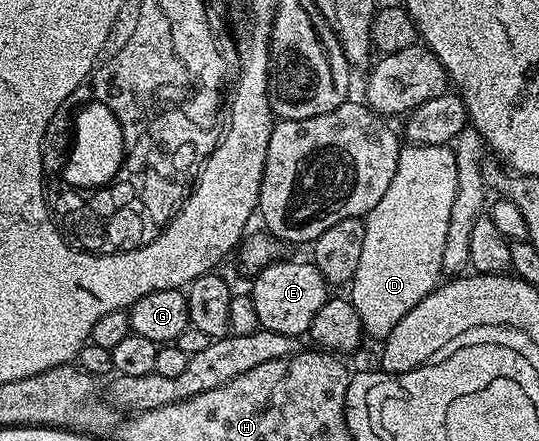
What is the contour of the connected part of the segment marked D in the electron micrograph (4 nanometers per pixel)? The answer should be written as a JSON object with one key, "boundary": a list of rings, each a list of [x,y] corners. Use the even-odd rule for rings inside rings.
{"boundary":[[[405,144],[401,148],[398,155],[398,167],[394,171],[394,179],[390,179],[390,187],[386,187],[386,195],[382,195],[382,199],[378,199],[378,207],[374,207],[363,218],[366,227],[366,239],[362,239],[362,256],[358,259],[358,271],[354,271],[350,282],[350,300],[352,306],[358,311],[358,319],[362,319],[364,324],[364,332],[369,338],[377,337],[383,339],[390,335],[390,331],[394,331],[394,327],[406,315],[406,311],[410,311],[414,307],[418,307],[418,303],[422,303],[422,299],[426,299],[426,295],[430,295],[441,284],[444,268],[442,267],[442,251],[446,248],[446,231],[450,231],[450,207],[454,207],[454,195],[458,191],[458,167],[454,163],[454,155],[451,148],[446,145],[409,145]]]}

